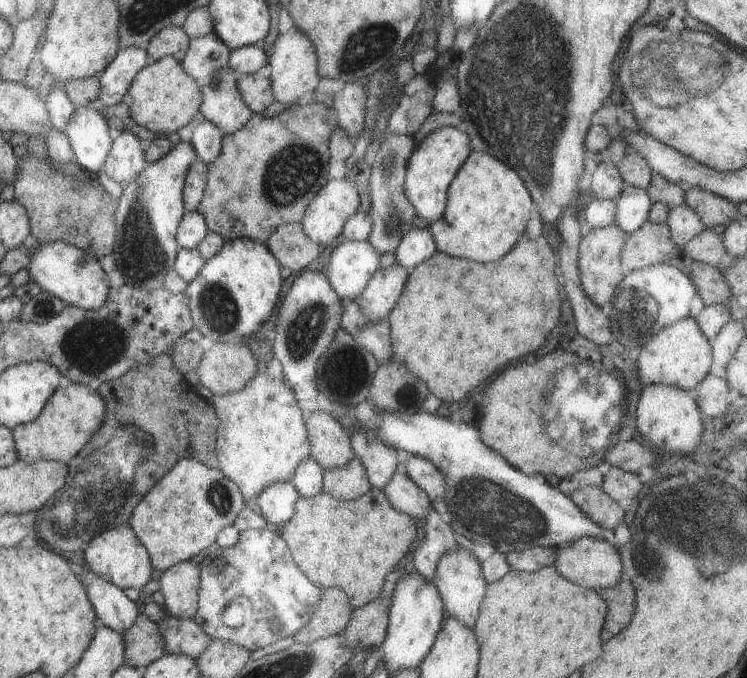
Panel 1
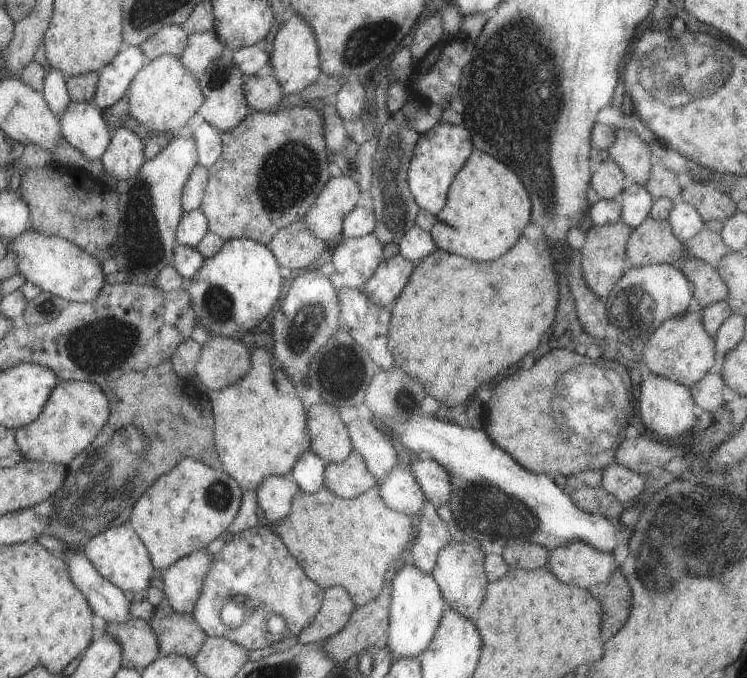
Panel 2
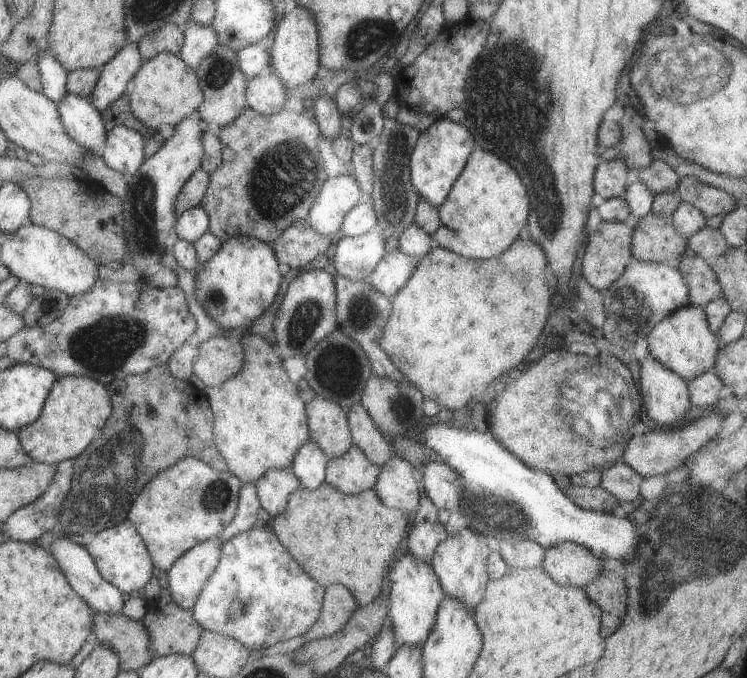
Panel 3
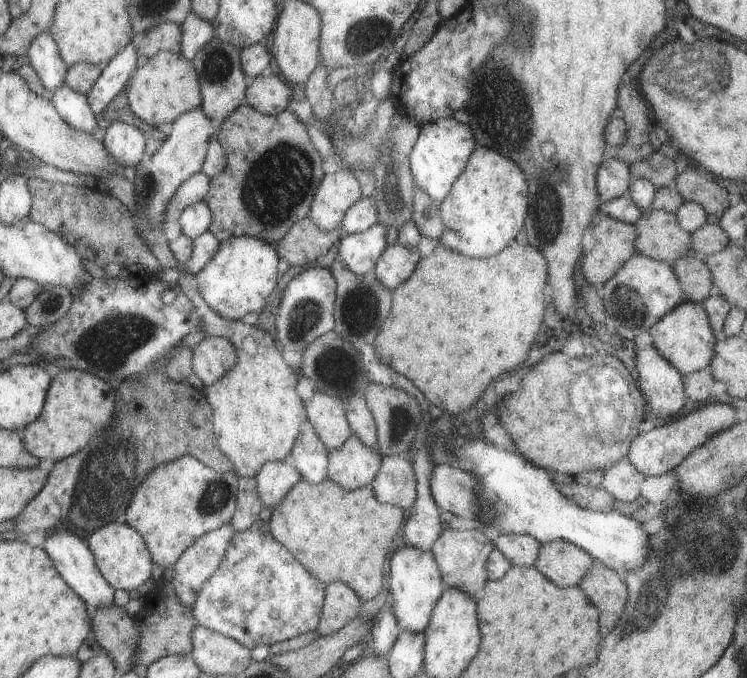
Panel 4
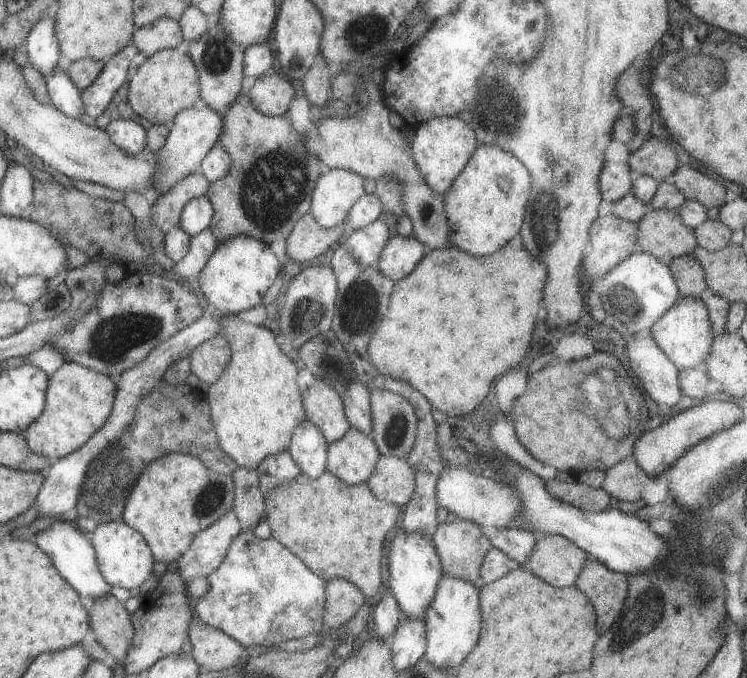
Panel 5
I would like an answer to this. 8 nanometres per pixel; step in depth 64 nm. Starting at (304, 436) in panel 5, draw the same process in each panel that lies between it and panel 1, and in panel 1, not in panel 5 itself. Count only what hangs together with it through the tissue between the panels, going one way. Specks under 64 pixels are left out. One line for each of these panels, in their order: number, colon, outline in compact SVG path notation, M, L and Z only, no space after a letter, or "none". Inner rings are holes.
1: M305 458L291 474L291 484L297 490L299 498L311 498L323 490L323 472L325 468L319 466L313 458Z
2: M307 452L307 454L299 456L299 460L295 462L295 466L287 474L287 478L295 482L299 492L315 494L319 488L323 488L325 468L327 468L327 464L321 458L317 458L313 452Z
3: M307 442L295 452L295 458L291 460L291 470L299 480L299 486L307 490L315 490L325 482L325 470L329 464L329 456L321 454L315 442Z
4: M305 428L295 440L295 446L285 462L301 474L301 480L305 480L309 486L315 486L327 478L329 450L313 430Z

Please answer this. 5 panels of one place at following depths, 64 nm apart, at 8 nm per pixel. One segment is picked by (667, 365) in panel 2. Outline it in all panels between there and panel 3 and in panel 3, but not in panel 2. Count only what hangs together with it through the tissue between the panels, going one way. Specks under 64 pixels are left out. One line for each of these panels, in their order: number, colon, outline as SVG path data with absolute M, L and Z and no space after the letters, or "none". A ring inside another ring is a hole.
3: M721 296L719 300L707 304L707 306L685 306L683 310L677 310L675 314L663 318L659 324L653 326L653 330L647 334L647 358L663 366L663 370L669 370L683 378L685 382L691 382L699 374L707 372L719 354L719 340L717 330L731 312L727 300Z

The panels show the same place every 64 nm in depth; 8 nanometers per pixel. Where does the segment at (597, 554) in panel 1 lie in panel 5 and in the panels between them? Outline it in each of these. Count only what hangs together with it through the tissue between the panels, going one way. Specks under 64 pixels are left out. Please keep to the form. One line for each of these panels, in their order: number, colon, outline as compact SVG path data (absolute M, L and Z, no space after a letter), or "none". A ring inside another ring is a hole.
2: M567 542L549 550L547 568L555 578L589 590L611 580L617 572L613 552L603 552L587 542Z
3: M561 542L545 550L541 568L547 572L551 580L555 580L561 586L571 584L577 588L585 588L595 578L599 578L599 574L603 574L601 562L603 560L597 558L585 546L573 542Z
4: M555 540L539 548L539 558L535 560L533 568L547 576L547 580L553 584L571 588L579 586L579 582L591 574L595 560L579 546L565 540Z
5: M543 536L521 568L551 586L573 586L587 564L587 554L561 536Z

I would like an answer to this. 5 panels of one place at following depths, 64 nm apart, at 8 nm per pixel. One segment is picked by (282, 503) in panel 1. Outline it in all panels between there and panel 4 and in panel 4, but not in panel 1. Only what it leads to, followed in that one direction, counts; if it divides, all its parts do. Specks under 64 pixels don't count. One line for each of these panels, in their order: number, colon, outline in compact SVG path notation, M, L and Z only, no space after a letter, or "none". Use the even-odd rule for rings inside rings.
2: M287 476L267 478L255 492L257 508L263 514L263 522L269 524L271 528L279 524L291 512L291 500L295 498L297 492L299 488Z
3: M291 468L267 470L267 474L263 474L259 482L255 482L255 488L259 506L269 514L271 522L273 518L277 518L277 514L285 510L289 494L299 488L299 480Z
4: M267 462L259 468L255 482L257 482L257 496L265 508L271 512L281 506L289 488L301 480L301 474L287 462Z

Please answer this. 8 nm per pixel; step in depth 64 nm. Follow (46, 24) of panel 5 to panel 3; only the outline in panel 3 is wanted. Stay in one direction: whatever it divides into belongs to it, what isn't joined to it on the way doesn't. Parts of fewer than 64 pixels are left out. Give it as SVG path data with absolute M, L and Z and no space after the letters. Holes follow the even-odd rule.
M39 48L37 52L39 54L35 54L35 60L41 76L41 94L57 108L67 96L67 90L65 90L67 70L61 68L61 64L55 62L55 58L51 58L47 52L43 52L43 48Z

